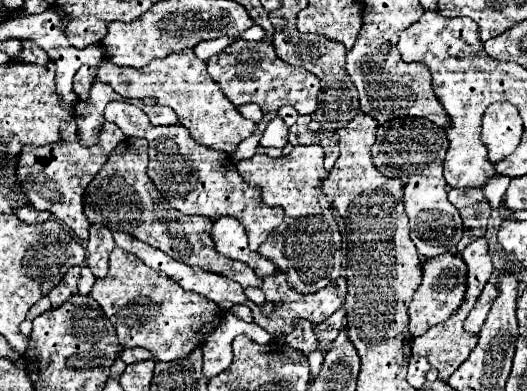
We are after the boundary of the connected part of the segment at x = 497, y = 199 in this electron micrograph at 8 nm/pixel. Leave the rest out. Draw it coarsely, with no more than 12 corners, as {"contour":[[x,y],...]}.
{"contour":[[500,175],[482,187],[492,209],[500,209],[510,179]]}

